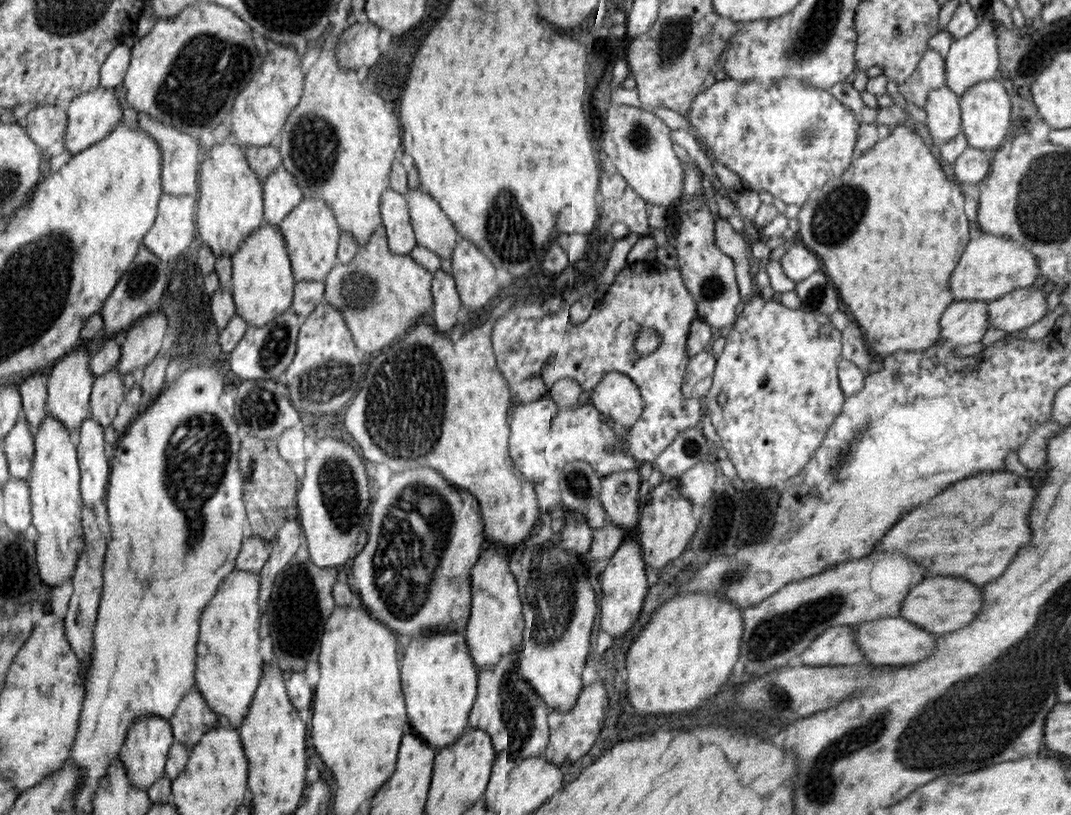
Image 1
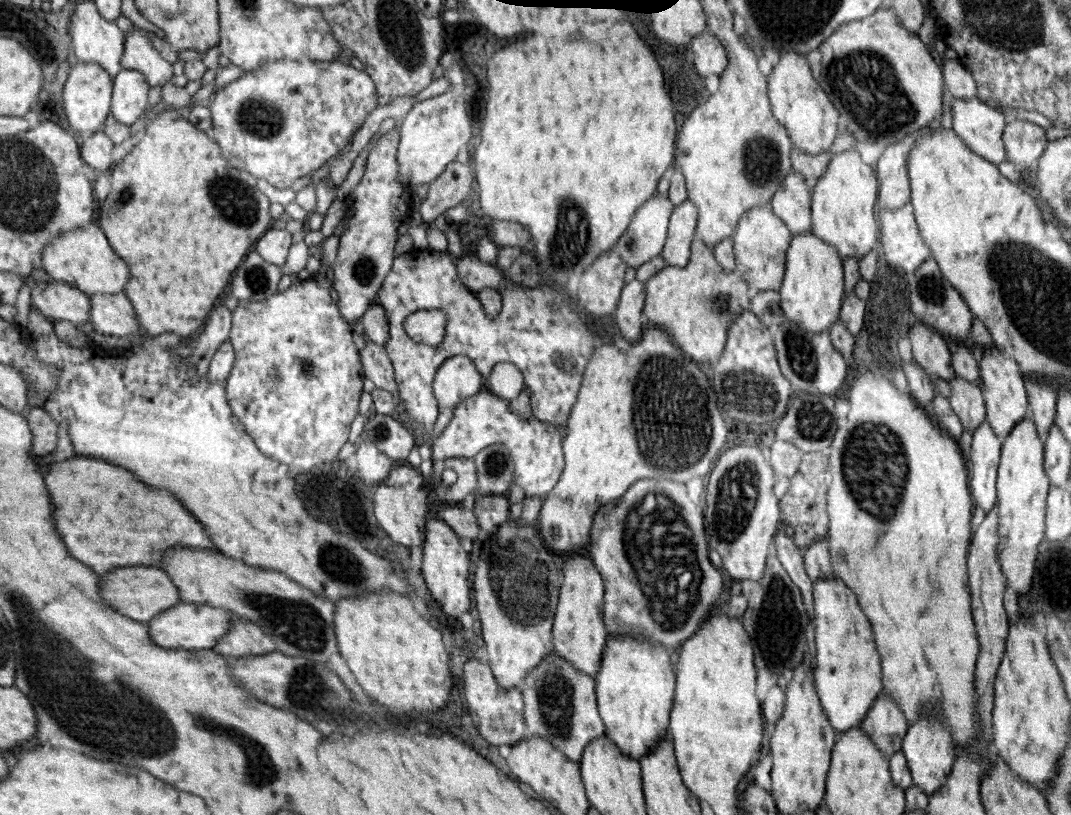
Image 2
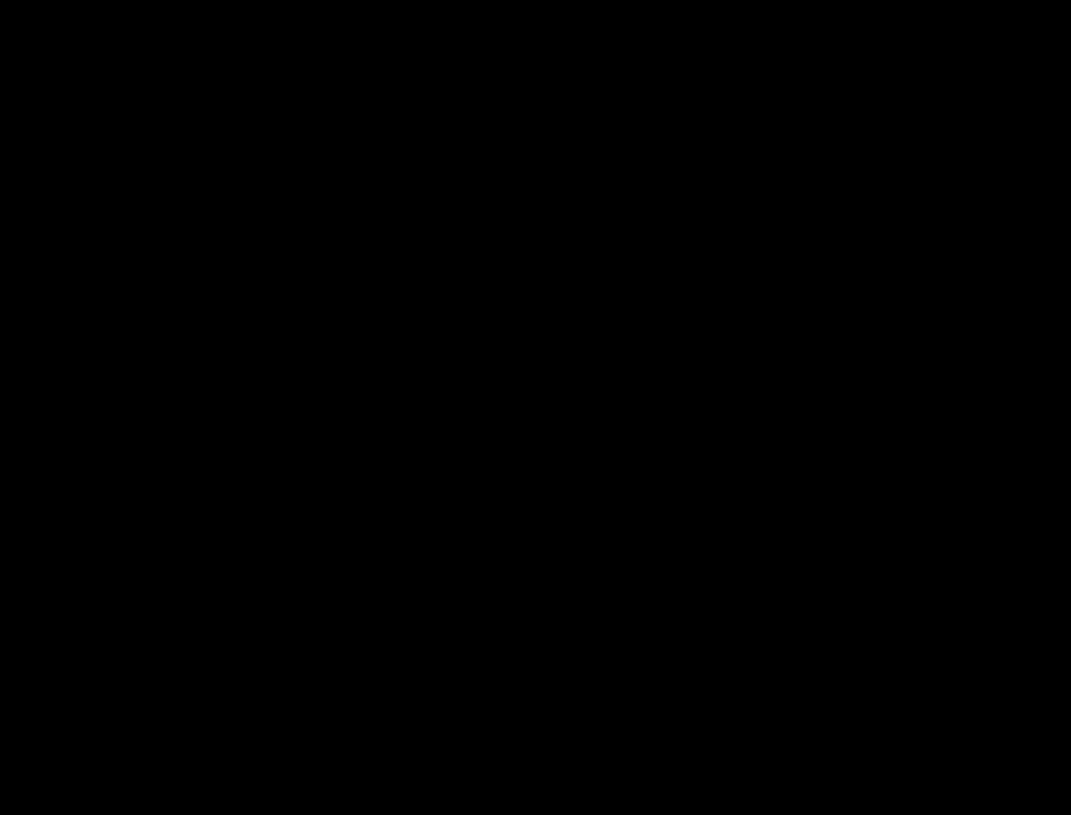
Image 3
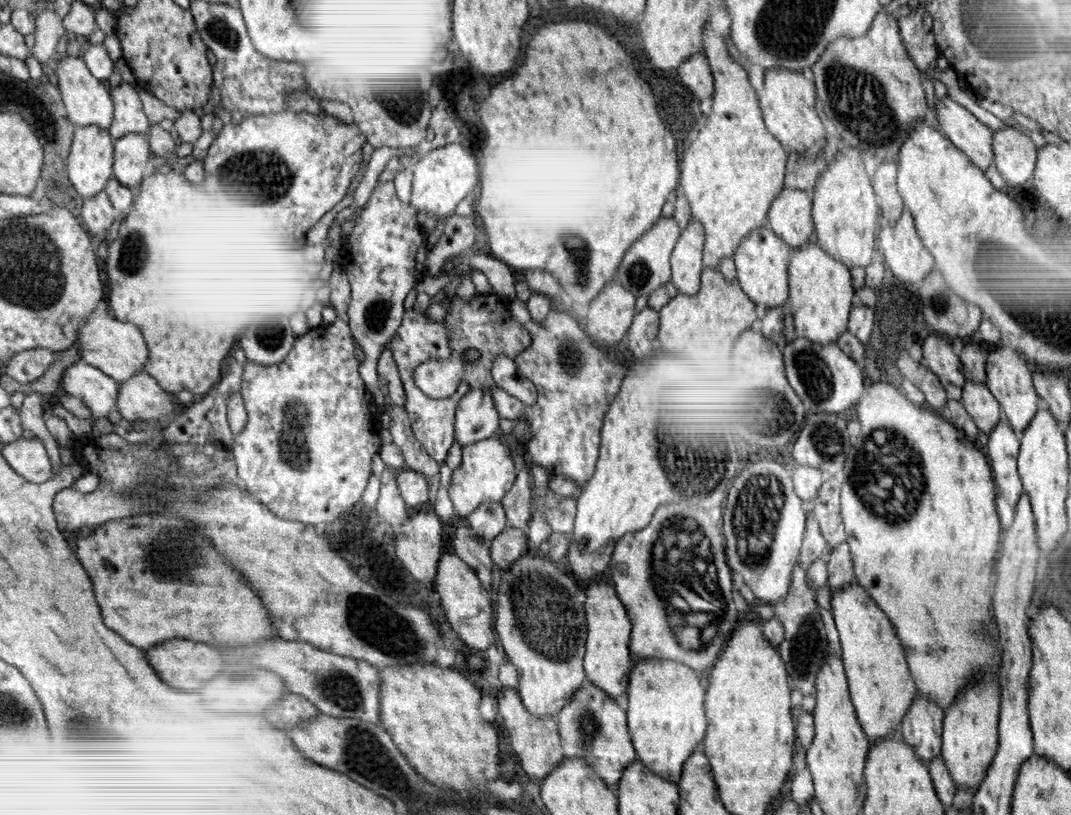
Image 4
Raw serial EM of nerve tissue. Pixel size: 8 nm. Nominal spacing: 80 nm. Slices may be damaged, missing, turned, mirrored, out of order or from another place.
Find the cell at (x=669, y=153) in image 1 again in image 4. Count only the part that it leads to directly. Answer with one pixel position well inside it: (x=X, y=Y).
(x=443, y=177)

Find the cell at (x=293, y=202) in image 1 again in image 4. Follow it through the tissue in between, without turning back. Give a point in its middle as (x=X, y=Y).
(x=791, y=216)

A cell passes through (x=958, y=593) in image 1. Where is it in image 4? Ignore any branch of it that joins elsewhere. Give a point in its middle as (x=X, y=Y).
(x=187, y=665)

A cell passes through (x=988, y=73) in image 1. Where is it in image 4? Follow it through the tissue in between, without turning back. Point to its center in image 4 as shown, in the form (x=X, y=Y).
(x=88, y=103)

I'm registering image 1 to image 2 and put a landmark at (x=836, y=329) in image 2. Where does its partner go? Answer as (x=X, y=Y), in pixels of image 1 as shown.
(x=236, y=315)

